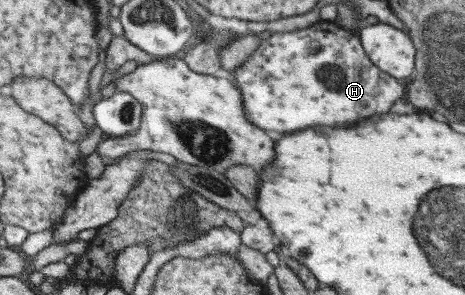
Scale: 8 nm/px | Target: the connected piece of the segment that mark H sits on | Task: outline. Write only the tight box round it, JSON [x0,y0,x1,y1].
[231,20,406,133]

